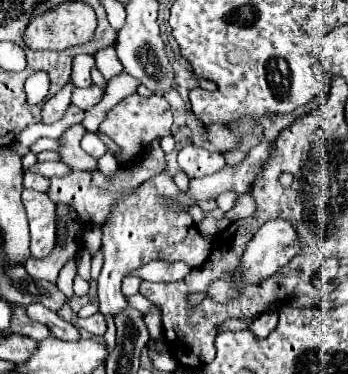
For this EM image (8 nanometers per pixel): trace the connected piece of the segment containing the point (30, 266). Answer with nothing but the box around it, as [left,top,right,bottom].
[24,244,78,284]

